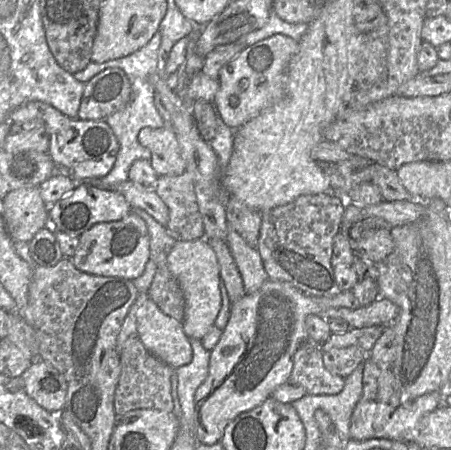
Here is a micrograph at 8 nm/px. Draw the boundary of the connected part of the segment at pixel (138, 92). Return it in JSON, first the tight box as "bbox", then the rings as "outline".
{"bbox":[84,78,166,189],"outline":[[[132,78],[130,83],[132,86],[132,96],[129,103],[122,110],[106,118],[106,122],[111,127],[119,143],[119,151],[115,164],[106,176],[99,180],[84,181],[84,183],[91,183],[94,186],[105,189],[113,189],[116,185],[129,180],[129,170],[135,161],[150,161],[151,152],[140,143],[138,138],[139,133],[143,128],[161,128],[166,123],[154,103],[154,85],[151,85],[151,82],[143,82],[142,85],[138,78]]]}

